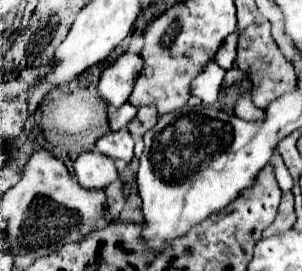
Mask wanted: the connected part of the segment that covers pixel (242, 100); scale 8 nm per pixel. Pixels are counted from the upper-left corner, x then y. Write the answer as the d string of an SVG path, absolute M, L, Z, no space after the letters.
M243 93L243 95L237 99L233 113L235 113L237 117L241 117L241 119L247 119L247 121L257 121L257 119L261 119L261 117L257 117L257 107L255 107L253 101L251 101L251 93Z

